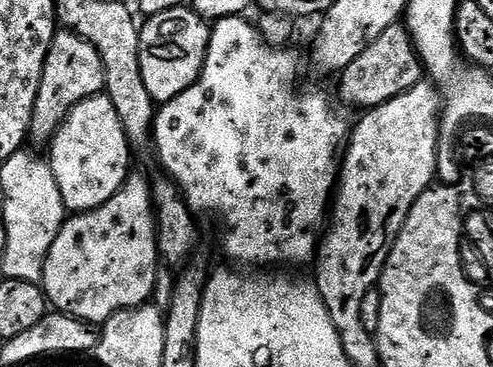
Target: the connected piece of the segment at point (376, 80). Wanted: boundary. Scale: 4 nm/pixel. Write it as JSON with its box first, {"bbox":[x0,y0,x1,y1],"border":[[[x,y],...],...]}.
{"bbox":[338,24,425,112],"border":[[[396,24],[385,28],[349,68],[345,68],[338,75],[339,94],[351,106],[360,106],[360,111],[366,112],[374,106],[385,104],[393,100],[398,94],[403,94],[409,88],[413,88],[418,82],[424,81],[425,67],[415,42],[411,39],[411,33],[406,25]]]}

